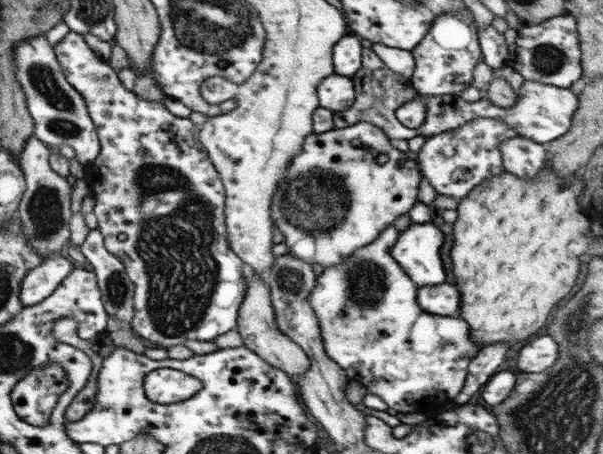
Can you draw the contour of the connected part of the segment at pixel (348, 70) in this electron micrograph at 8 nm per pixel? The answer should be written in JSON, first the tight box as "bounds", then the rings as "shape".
{"bounds":[332,34,363,77],"shape":[[[355,34],[343,35],[332,50],[335,73],[352,77],[361,68],[363,49]]]}

